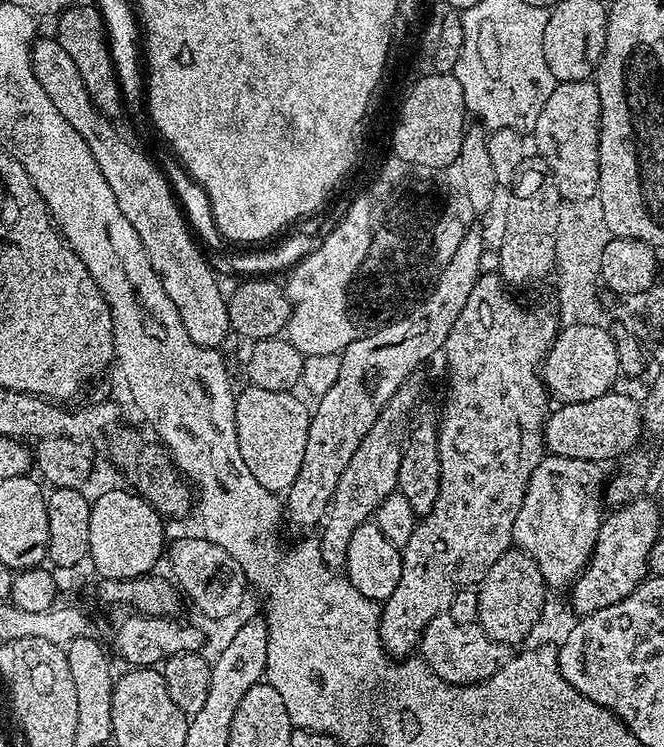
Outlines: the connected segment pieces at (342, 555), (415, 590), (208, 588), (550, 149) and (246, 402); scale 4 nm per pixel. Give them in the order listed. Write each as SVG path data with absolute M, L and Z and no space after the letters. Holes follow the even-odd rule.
M424 368L414 370L398 390L390 397L390 402L382 406L378 414L378 422L370 426L370 434L362 438L358 450L354 450L354 458L342 470L338 478L338 486L332 495L327 513L318 532L322 558L333 570L343 569L346 562L346 546L350 546L350 537L358 526L369 523L375 517L378 506L391 492L396 491L398 482L398 466L402 466L402 454L406 437L410 431L408 415L416 408L424 387L428 384L427 371ZM408 420L408 421L407 421ZM324 528L324 529L323 529Z
M499 275L479 276L442 349L442 357L448 363L450 396L444 400L436 429L440 463L438 502L434 502L432 514L417 523L410 542L403 544L402 576L380 610L380 641L393 658L411 657L430 618L447 612L459 592L479 585L490 566L513 547L512 531L518 510L522 510L534 470L538 470L546 455L544 424L548 421L550 397L541 368L556 337L558 320L544 308L523 308L511 296L513 293L506 291Z
M203 534L180 536L166 548L166 564L172 567L171 579L178 585L185 597L192 599L192 604L207 619L214 619L232 611L239 604L240 592L248 582L246 574L222 546L210 542Z
M591 79L578 82L557 83L554 94L546 98L542 114L534 129L539 159L546 162L558 186L561 201L582 202L586 198L597 198L598 182L598 134L600 133L600 99L595 83Z
M252 385L244 388L237 393L235 402L235 433L242 462L262 486L277 494L286 492L305 457L311 409L293 391L262 390Z

